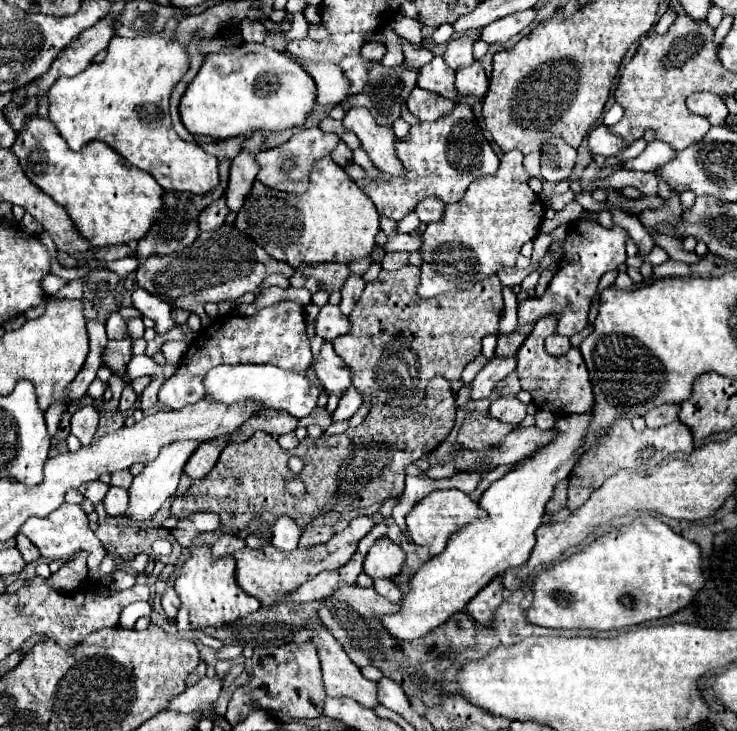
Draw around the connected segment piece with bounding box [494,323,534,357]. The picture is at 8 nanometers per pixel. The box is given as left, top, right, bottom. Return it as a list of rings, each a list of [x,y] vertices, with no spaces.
[[[524,325],[524,327],[520,327],[520,329],[516,329],[514,333],[510,333],[510,335],[504,335],[504,337],[500,337],[498,339],[498,345],[496,345],[496,357],[506,357],[506,355],[516,355],[516,351],[520,349],[520,345],[528,339],[528,335],[530,335],[530,331],[532,331],[532,327],[534,325]]]

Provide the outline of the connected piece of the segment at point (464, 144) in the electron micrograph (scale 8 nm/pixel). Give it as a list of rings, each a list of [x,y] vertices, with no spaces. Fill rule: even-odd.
[[[458,103],[436,123],[420,123],[410,127],[408,137],[396,141],[396,153],[406,167],[404,177],[390,177],[382,173],[382,179],[370,179],[358,165],[346,167],[346,173],[372,199],[378,213],[394,221],[400,221],[404,215],[412,213],[416,203],[426,197],[438,197],[446,205],[456,203],[462,199],[464,191],[474,179],[498,171],[498,157],[482,135],[472,109],[464,103]]]

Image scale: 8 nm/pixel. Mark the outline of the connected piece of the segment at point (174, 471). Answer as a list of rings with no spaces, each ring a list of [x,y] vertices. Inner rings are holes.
[[[176,441],[172,445],[166,445],[160,455],[148,463],[140,475],[134,477],[132,481],[132,487],[130,487],[130,501],[128,501],[128,511],[126,511],[126,519],[130,521],[130,525],[134,527],[142,527],[160,507],[162,503],[172,497],[176,493],[176,487],[178,487],[178,479],[180,479],[180,473],[188,461],[188,457],[194,453],[194,449],[200,445],[200,441]]]

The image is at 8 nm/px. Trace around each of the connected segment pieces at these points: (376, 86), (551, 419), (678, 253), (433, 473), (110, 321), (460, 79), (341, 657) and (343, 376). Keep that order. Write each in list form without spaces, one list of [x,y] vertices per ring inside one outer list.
[[[372,63],[364,91],[352,95],[352,107],[364,107],[372,111],[376,123],[392,127],[392,123],[400,117],[402,103],[408,101],[416,87],[416,79],[418,69],[408,69],[404,63],[396,67]]]
[[[539,409],[535,414],[535,426],[541,430],[551,429],[558,418],[557,414]]]
[[[652,234],[656,245],[663,248],[672,260],[682,261],[687,264],[697,263],[704,256],[697,255],[695,252],[686,252],[683,249],[682,241],[664,234]]]
[[[436,465],[436,467],[430,467],[428,471],[424,473],[424,477],[430,477],[430,479],[444,479],[444,477],[452,477],[454,473],[458,473],[452,465]]]
[[[110,313],[108,315],[108,319],[106,319],[106,333],[108,333],[108,339],[122,339],[122,337],[128,335],[126,323],[120,317],[120,313]]]
[[[478,61],[456,73],[456,89],[462,97],[476,97],[480,101],[484,99],[488,91],[488,77]]]
[[[308,625],[316,629],[312,641],[318,645],[324,687],[328,697],[350,697],[360,705],[374,709],[378,705],[378,683],[366,679],[360,673],[360,667],[352,663],[340,643],[332,637],[330,631],[318,629],[318,625]]]
[[[324,343],[318,363],[316,363],[316,377],[324,385],[328,393],[334,395],[344,395],[352,387],[352,371],[348,365],[334,353],[332,343]]]

